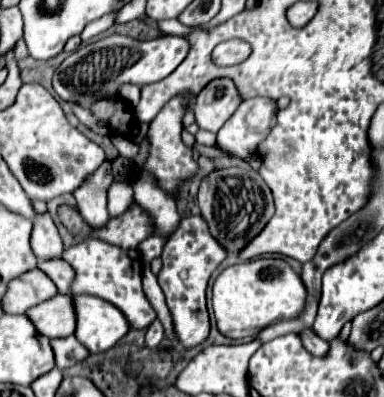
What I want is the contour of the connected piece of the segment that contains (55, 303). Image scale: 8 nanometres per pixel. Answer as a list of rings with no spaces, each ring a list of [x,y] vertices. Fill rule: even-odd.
[[[58,293],[52,299],[30,307],[30,311],[26,311],[26,317],[30,317],[36,331],[40,335],[46,335],[48,339],[68,337],[74,333],[76,327],[76,315],[70,295]]]

